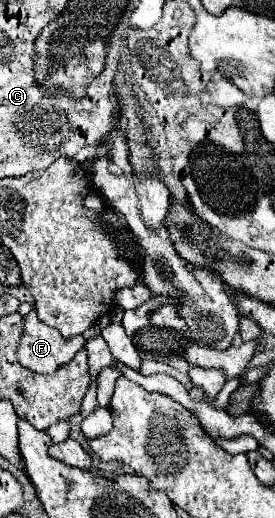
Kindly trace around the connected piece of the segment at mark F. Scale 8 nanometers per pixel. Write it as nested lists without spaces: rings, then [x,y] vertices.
[[[31,311],[25,317],[25,331],[17,355],[23,367],[41,375],[49,375],[61,365],[69,363],[83,345],[85,339],[81,335],[65,339],[57,329],[37,319],[37,313]]]

